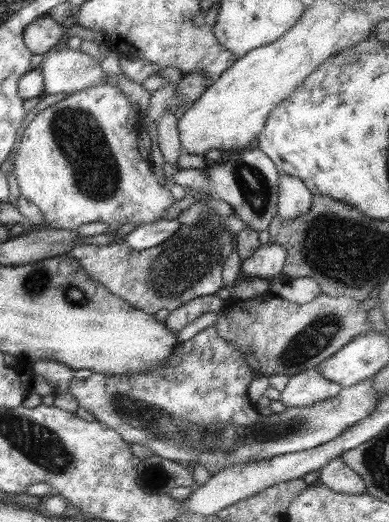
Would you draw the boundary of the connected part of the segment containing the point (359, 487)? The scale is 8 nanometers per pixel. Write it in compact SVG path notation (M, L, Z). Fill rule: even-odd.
M340 459L331 460L318 469L317 483L341 494L364 494L364 482Z

